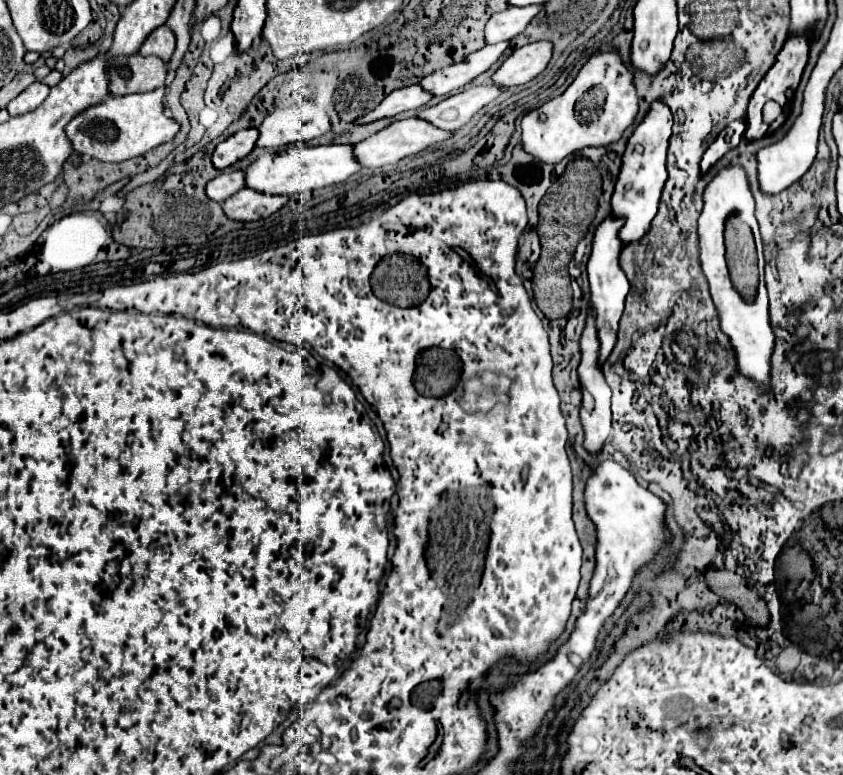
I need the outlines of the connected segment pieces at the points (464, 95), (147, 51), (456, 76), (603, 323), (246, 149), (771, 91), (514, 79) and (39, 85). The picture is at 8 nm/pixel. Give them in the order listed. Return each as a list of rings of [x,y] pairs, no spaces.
[[[493,82],[483,86],[473,86],[455,96],[449,96],[437,106],[425,108],[423,112],[419,112],[419,118],[435,124],[437,128],[455,132],[463,128],[473,118],[475,112],[479,112],[483,106],[493,102],[501,92],[503,88],[497,88]]]
[[[165,24],[165,26],[159,26],[157,30],[153,30],[147,36],[147,40],[143,42],[139,54],[141,56],[157,56],[163,62],[169,62],[171,54],[175,52],[175,44],[177,44],[177,38],[173,36],[169,26]]]
[[[509,42],[489,44],[489,46],[469,54],[459,64],[447,66],[443,70],[437,70],[437,72],[425,76],[421,80],[421,86],[435,96],[451,94],[451,92],[467,86],[471,80],[475,80],[485,70],[489,70],[501,58],[501,54],[507,50],[507,46],[509,46]]]
[[[607,216],[595,230],[595,238],[593,238],[593,252],[587,264],[587,272],[589,272],[589,284],[591,284],[591,308],[595,312],[595,326],[597,326],[597,340],[599,340],[599,358],[597,364],[603,366],[605,360],[609,358],[615,340],[617,340],[617,326],[623,314],[623,304],[625,304],[625,296],[629,292],[629,280],[623,274],[623,270],[619,268],[619,252],[623,248],[621,240],[617,238],[619,228],[623,226],[623,218],[613,218]]]
[[[247,128],[247,130],[233,134],[231,138],[223,140],[213,152],[213,166],[217,170],[223,170],[227,166],[233,166],[241,158],[245,158],[255,148],[257,136],[259,136],[257,128]]]
[[[791,36],[791,38],[785,42],[783,50],[777,54],[777,60],[775,60],[773,68],[767,72],[767,76],[765,76],[765,78],[761,80],[761,84],[757,86],[757,92],[753,92],[753,96],[751,96],[751,100],[749,100],[749,108],[747,108],[747,116],[745,116],[745,120],[747,120],[745,140],[753,142],[753,140],[759,140],[759,138],[765,138],[765,136],[771,134],[771,126],[763,124],[763,120],[761,120],[761,110],[763,110],[763,104],[765,104],[767,100],[775,100],[777,104],[783,106],[785,114],[789,112],[789,108],[785,108],[785,106],[789,106],[789,104],[793,102],[793,94],[795,94],[795,90],[797,90],[797,86],[799,86],[803,68],[805,68],[805,64],[807,64],[807,54],[809,54],[809,36]]]
[[[547,40],[521,46],[493,74],[493,82],[503,88],[527,84],[547,68],[551,56],[553,56],[553,44],[549,44]]]
[[[33,82],[31,86],[27,86],[9,106],[7,106],[7,112],[11,116],[21,116],[21,114],[27,114],[31,110],[35,110],[49,94],[49,86],[45,86],[43,82]]]

